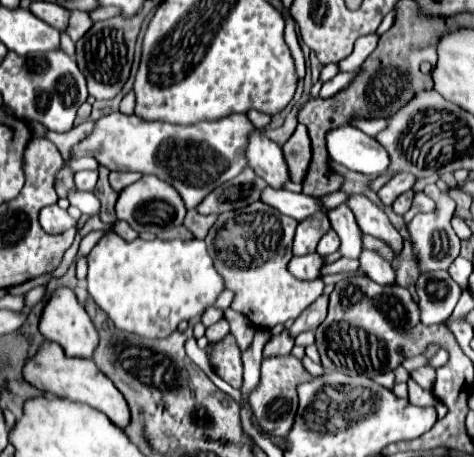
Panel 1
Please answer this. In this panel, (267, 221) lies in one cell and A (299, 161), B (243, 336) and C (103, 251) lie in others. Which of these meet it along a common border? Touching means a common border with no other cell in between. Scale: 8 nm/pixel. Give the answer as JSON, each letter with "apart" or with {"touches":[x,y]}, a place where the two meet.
{"A":"apart","B":{"touches":[244,316]},"C":{"touches":[213,264]}}

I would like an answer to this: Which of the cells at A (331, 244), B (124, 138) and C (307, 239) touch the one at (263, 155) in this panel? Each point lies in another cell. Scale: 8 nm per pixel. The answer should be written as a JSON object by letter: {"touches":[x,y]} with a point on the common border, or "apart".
{"A":"apart","B":{"touches":[245,148]},"C":"apart"}

